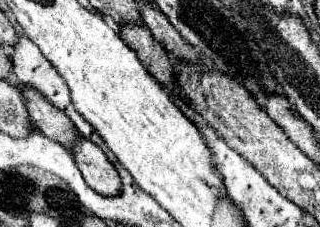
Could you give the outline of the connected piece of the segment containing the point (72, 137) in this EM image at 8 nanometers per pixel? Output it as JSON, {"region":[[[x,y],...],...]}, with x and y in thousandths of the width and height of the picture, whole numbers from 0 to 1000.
{"region":[[[75,383],[69,410],[81,427],[81,471],[113,568],[131,577],[150,612],[169,612],[175,630],[225,665],[231,630],[250,612],[250,586],[213,524],[213,507],[200,507],[175,471],[156,471],[156,454],[144,454],[144,436],[131,436],[131,419],[119,419],[119,401],[106,401],[100,383]]]}

